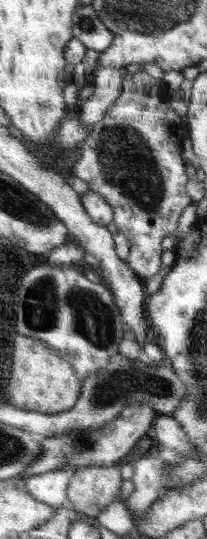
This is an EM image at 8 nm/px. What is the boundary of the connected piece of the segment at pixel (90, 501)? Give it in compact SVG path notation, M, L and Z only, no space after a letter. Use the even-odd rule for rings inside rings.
M120 465L80 467L68 483L66 506L69 506L74 511L96 517L112 501L120 500L119 492L123 481L120 469Z

